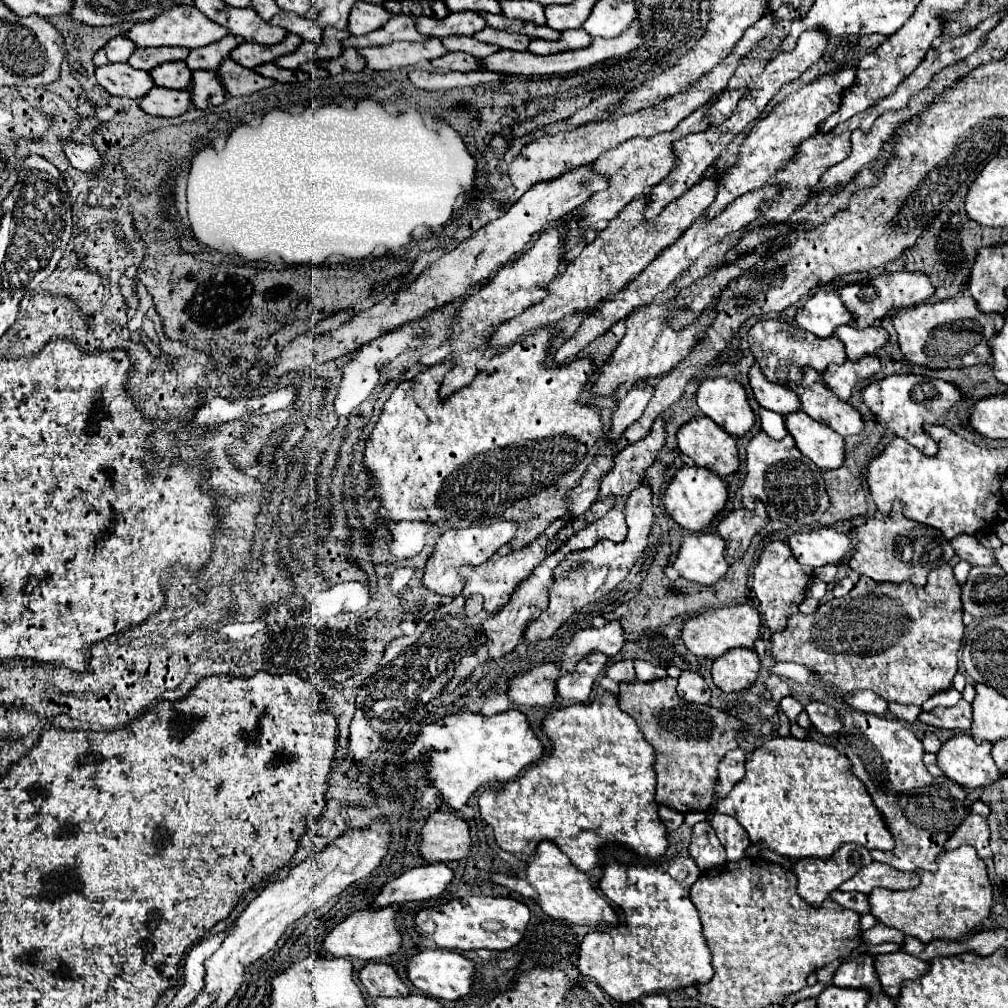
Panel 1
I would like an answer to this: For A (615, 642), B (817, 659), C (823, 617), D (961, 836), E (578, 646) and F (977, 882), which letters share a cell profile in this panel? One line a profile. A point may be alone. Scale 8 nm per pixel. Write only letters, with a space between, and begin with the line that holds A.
A E
B C
D
F

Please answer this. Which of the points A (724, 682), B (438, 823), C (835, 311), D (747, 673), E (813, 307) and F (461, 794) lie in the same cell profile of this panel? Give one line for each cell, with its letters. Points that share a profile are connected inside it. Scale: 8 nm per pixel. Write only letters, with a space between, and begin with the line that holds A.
A D
B
C E
F

